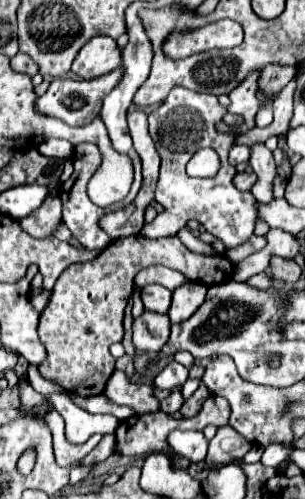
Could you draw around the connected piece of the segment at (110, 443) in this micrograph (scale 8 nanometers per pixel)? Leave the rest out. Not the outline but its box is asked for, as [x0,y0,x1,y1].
[84,434,116,464]

